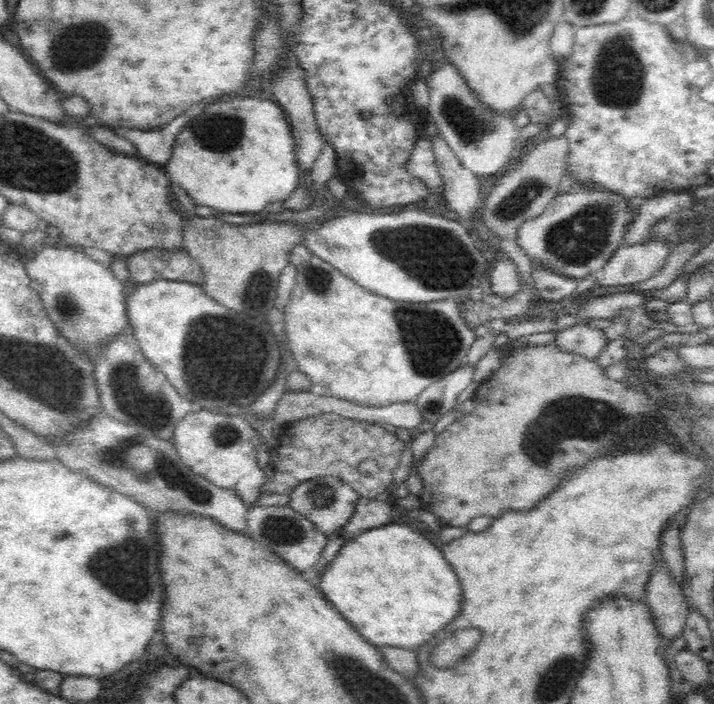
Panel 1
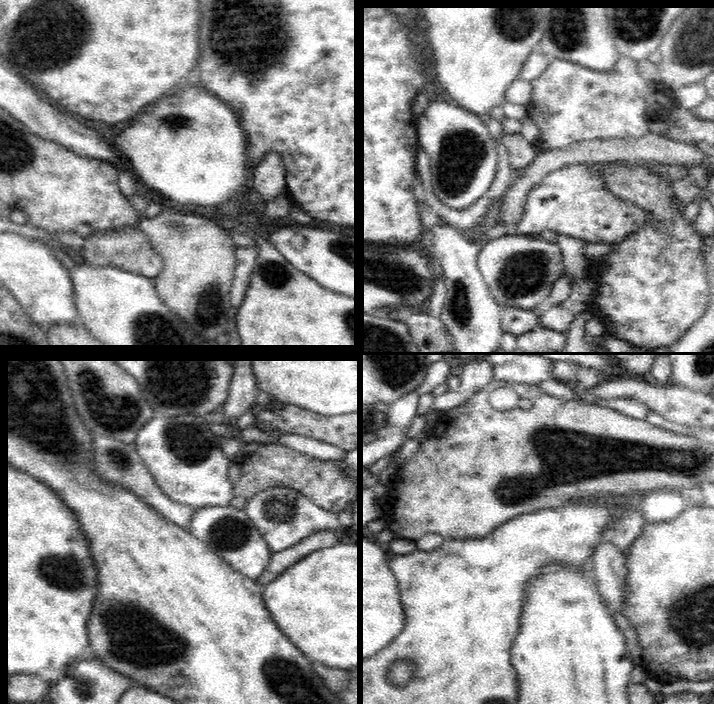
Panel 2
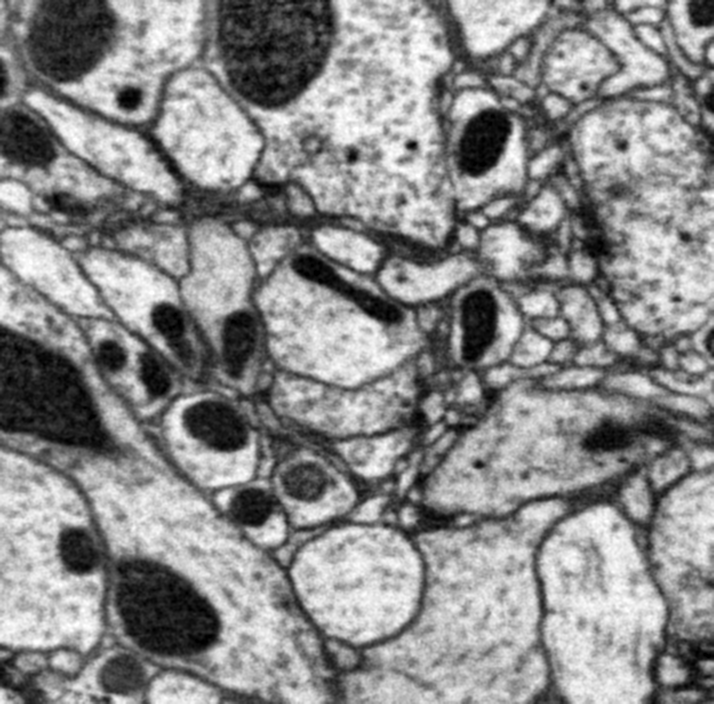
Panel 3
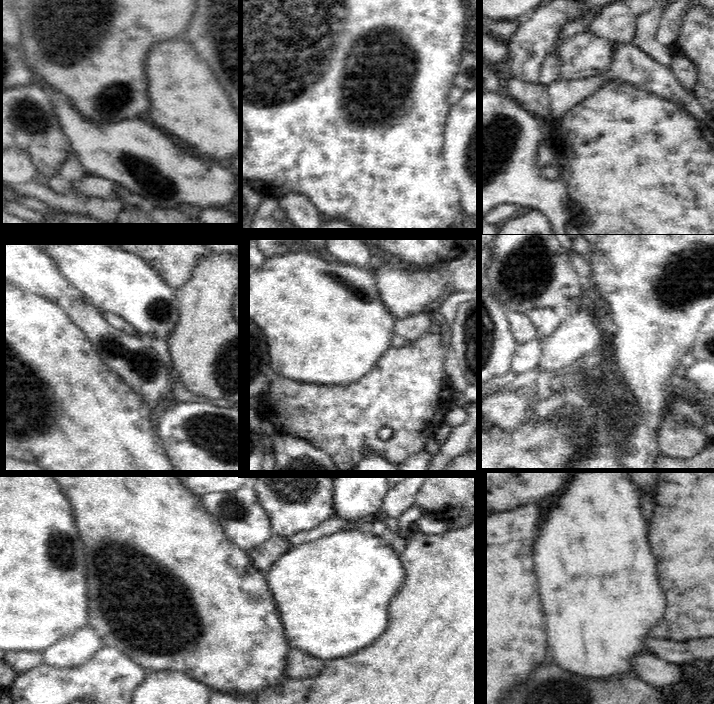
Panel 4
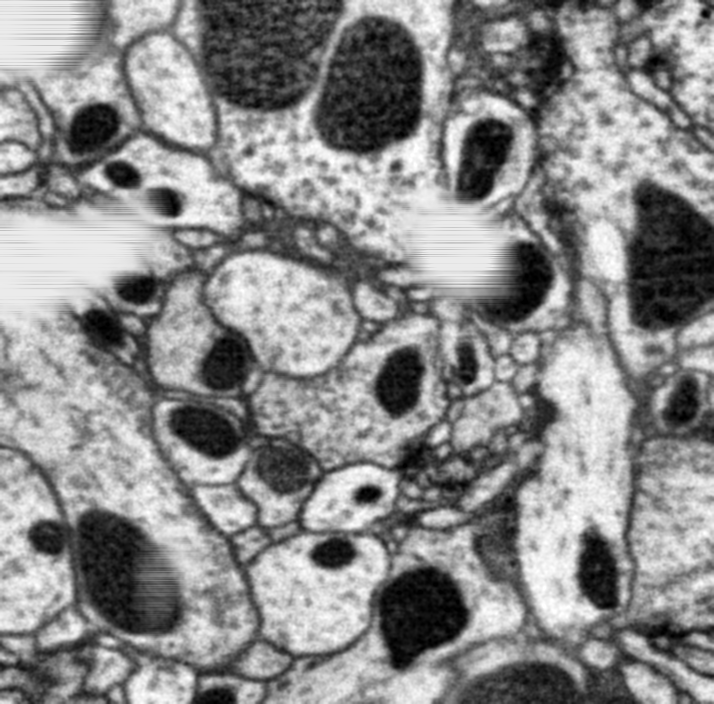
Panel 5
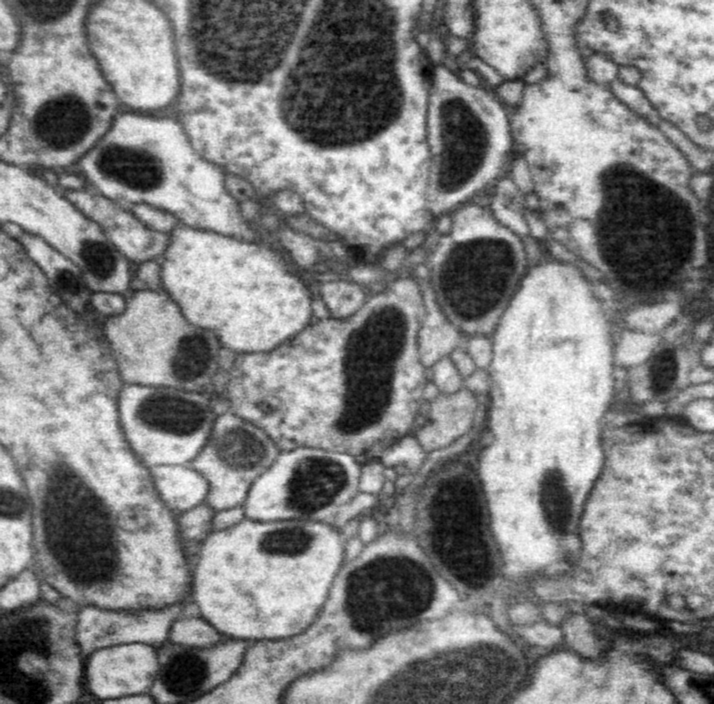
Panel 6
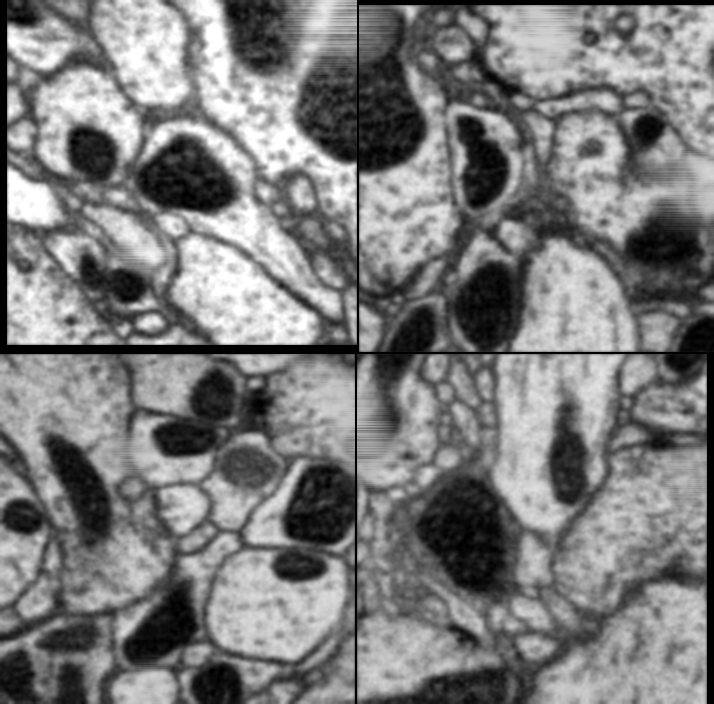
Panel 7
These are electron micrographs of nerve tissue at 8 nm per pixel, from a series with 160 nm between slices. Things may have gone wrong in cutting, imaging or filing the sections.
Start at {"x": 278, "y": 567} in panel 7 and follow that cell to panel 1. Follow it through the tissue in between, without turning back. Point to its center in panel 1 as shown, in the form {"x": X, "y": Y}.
{"x": 396, "y": 586}

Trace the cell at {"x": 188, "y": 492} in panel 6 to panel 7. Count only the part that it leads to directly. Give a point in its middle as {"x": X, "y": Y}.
{"x": 181, "y": 508}

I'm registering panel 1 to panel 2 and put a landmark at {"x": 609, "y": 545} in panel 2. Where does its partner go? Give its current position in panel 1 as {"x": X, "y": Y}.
{"x": 646, "y": 518}

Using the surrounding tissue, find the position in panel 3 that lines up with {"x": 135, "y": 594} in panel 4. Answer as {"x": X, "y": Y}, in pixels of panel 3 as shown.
{"x": 136, "y": 587}

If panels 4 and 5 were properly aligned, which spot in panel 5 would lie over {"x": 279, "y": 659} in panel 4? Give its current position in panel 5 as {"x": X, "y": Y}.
{"x": 282, "y": 651}

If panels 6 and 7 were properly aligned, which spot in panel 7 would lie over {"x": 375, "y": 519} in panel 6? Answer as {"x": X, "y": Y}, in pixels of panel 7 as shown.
{"x": 397, "y": 537}

